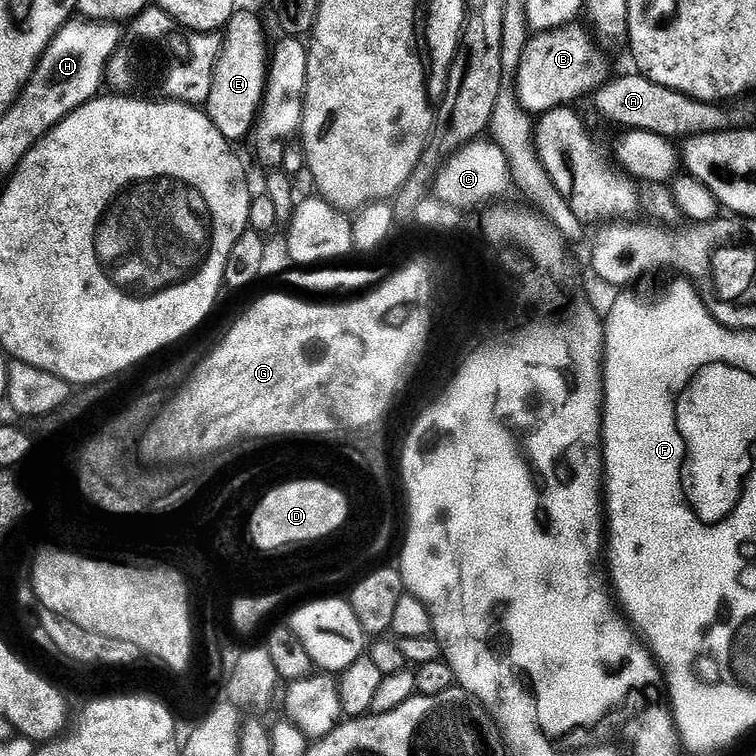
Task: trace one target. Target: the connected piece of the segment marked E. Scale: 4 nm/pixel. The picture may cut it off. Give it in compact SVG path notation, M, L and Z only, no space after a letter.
M238 10L232 21L223 29L223 44L216 62L214 78L210 86L210 98L206 111L210 122L227 140L239 142L251 133L260 105L264 103L264 89L268 87L270 67L270 40L264 37L264 28L252 12Z

